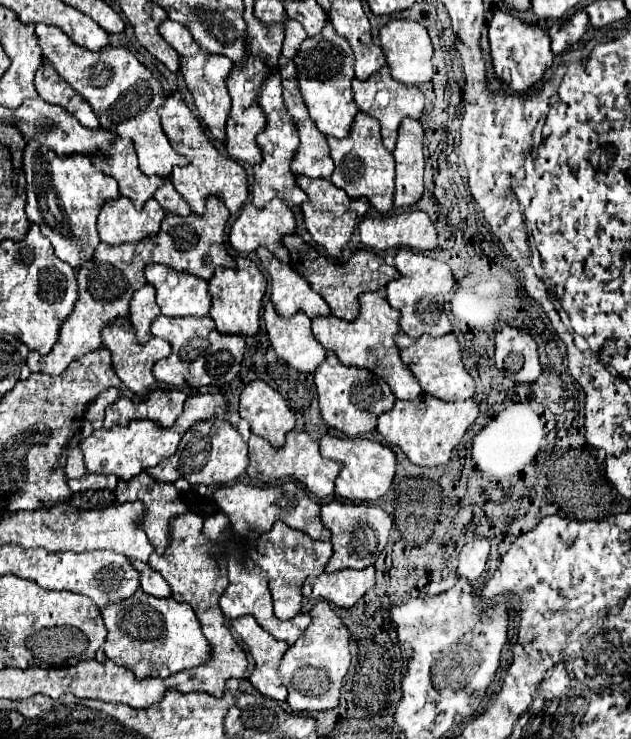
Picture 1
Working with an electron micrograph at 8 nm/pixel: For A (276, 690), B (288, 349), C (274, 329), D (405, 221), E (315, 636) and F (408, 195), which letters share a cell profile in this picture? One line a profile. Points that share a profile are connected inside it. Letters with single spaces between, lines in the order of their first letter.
A
B C
D
E
F

